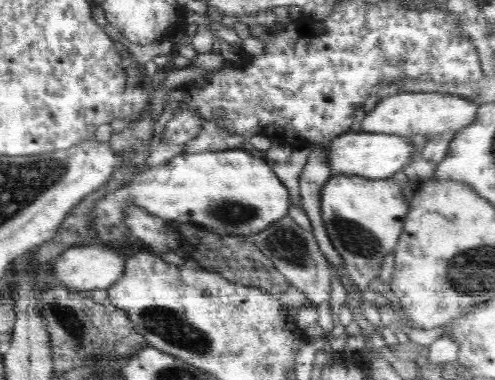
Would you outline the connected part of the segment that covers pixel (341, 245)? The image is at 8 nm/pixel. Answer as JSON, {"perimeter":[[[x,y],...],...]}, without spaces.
{"perimeter":[[[333,175],[321,189],[321,216],[335,250],[343,258],[343,274],[357,285],[361,291],[368,292],[368,285],[379,277],[383,259],[396,251],[395,245],[403,231],[404,219],[409,211],[409,201],[401,186],[392,177],[367,179],[358,175]]]}

